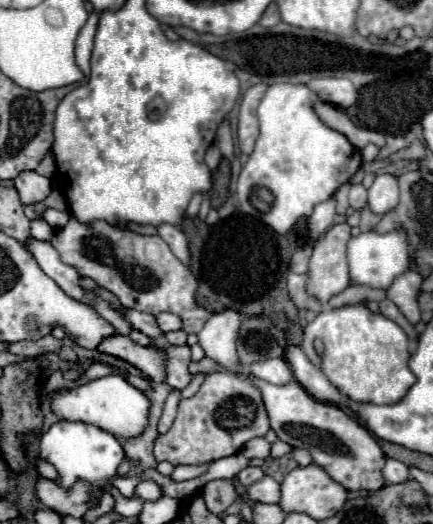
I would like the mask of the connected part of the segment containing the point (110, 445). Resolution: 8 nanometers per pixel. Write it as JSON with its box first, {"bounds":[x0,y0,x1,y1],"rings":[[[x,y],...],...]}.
{"bounds":[40,421,124,503],"rings":[[[58,421],[42,435],[40,457],[56,467],[58,471],[58,477],[54,479],[56,485],[70,489],[76,481],[86,481],[90,483],[92,497],[98,503],[104,495],[106,483],[118,477],[118,467],[124,461],[124,449],[114,435],[108,435],[106,431],[100,431],[98,427],[92,427],[86,423]]]}

